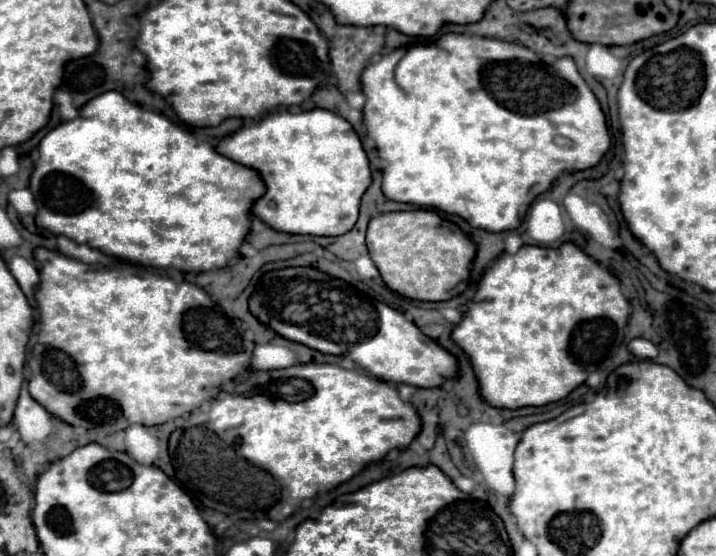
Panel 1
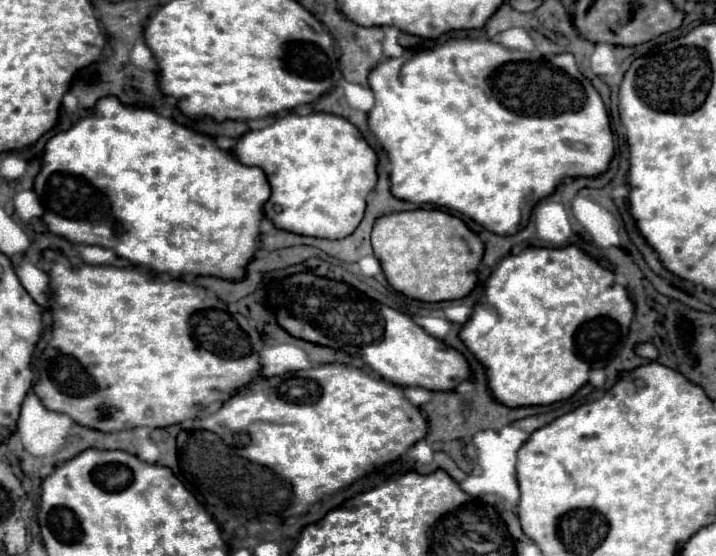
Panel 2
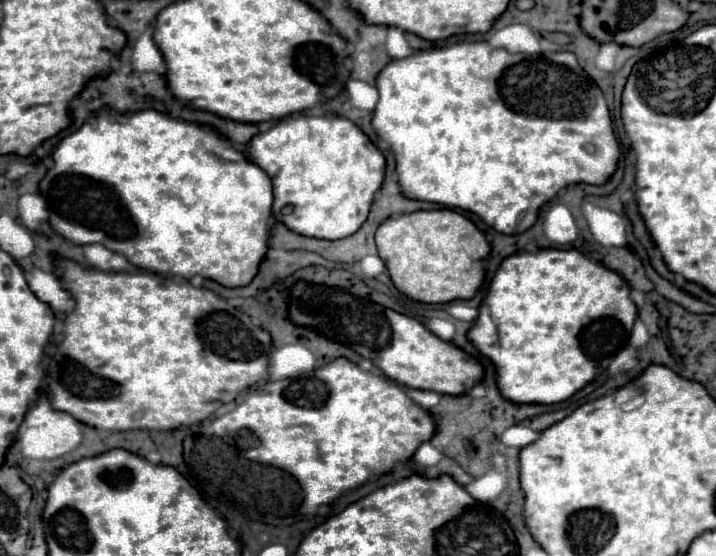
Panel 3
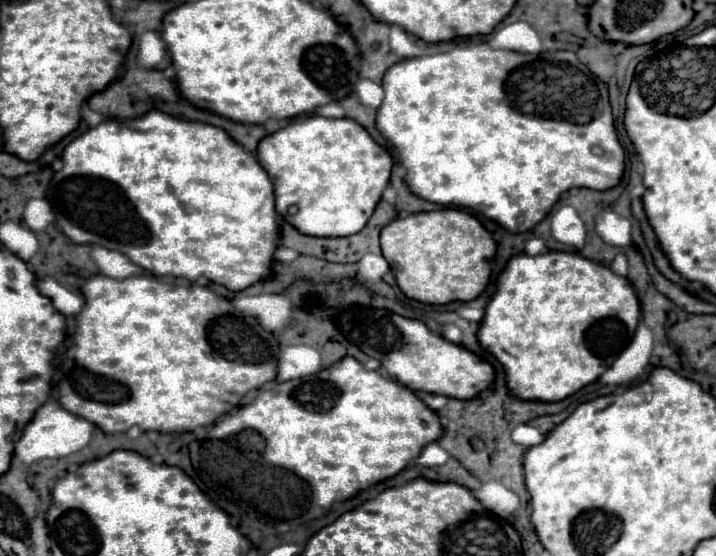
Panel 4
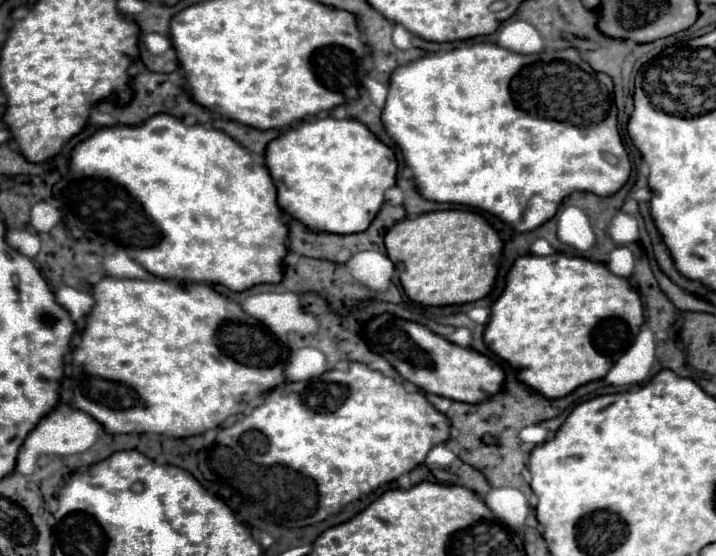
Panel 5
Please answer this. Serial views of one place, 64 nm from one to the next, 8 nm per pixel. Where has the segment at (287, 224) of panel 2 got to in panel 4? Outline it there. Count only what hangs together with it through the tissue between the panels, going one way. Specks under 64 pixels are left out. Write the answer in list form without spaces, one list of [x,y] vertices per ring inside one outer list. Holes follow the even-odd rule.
[[[304,116],[290,120],[284,128],[264,136],[258,142],[256,158],[274,182],[276,212],[286,222],[296,226],[298,232],[308,236],[352,236],[360,232],[360,228],[364,228],[372,216],[384,188],[388,186],[392,170],[390,154],[378,146],[358,122],[350,118],[330,120],[322,116]],[[290,206],[296,206],[294,214],[290,214]]]

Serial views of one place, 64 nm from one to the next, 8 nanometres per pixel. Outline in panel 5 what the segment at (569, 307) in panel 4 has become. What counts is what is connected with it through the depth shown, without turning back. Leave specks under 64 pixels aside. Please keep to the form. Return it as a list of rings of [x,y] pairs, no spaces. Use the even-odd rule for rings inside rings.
[[[562,252],[516,258],[506,274],[500,298],[490,308],[492,316],[484,328],[484,344],[518,372],[522,384],[550,400],[564,398],[578,386],[604,378],[612,364],[632,346],[644,322],[642,300],[626,278],[612,274],[600,262]]]

